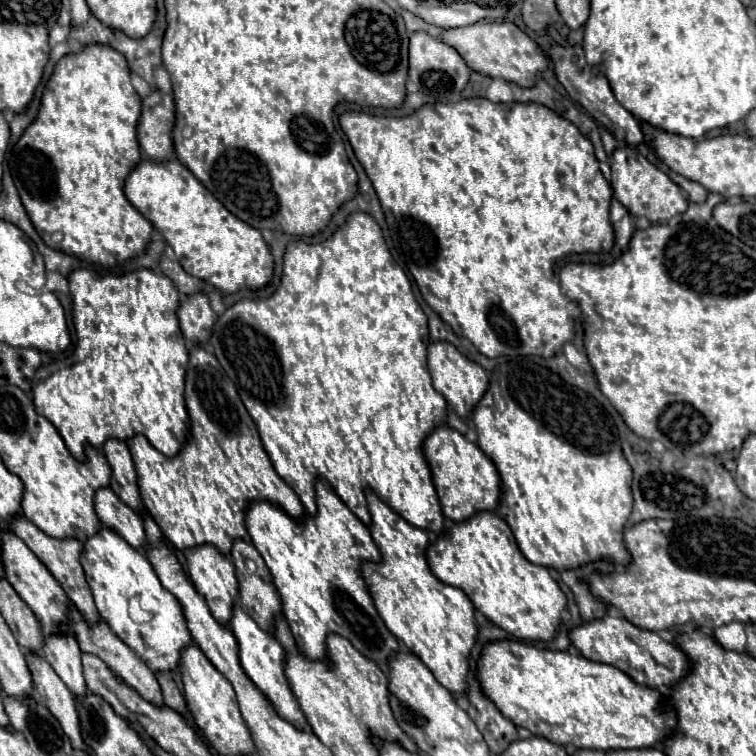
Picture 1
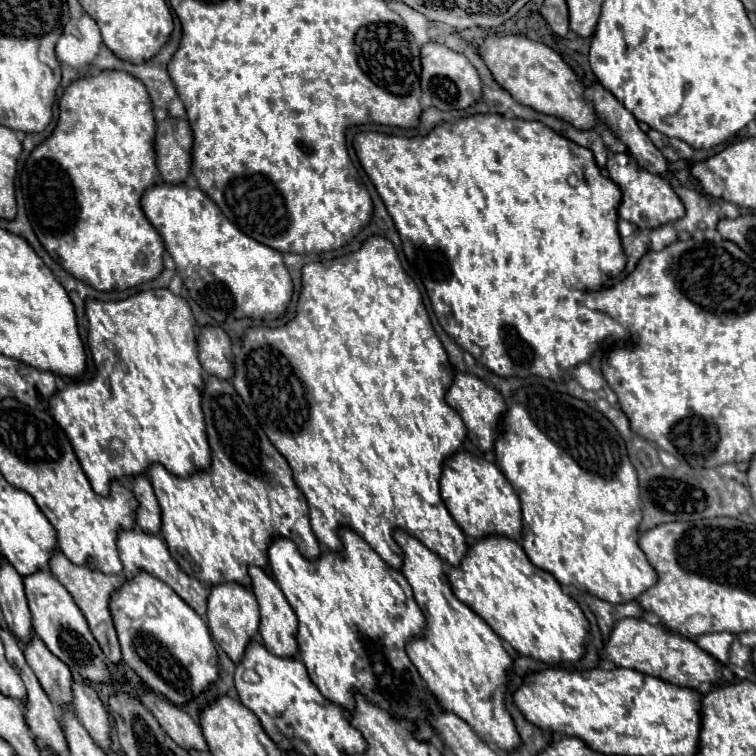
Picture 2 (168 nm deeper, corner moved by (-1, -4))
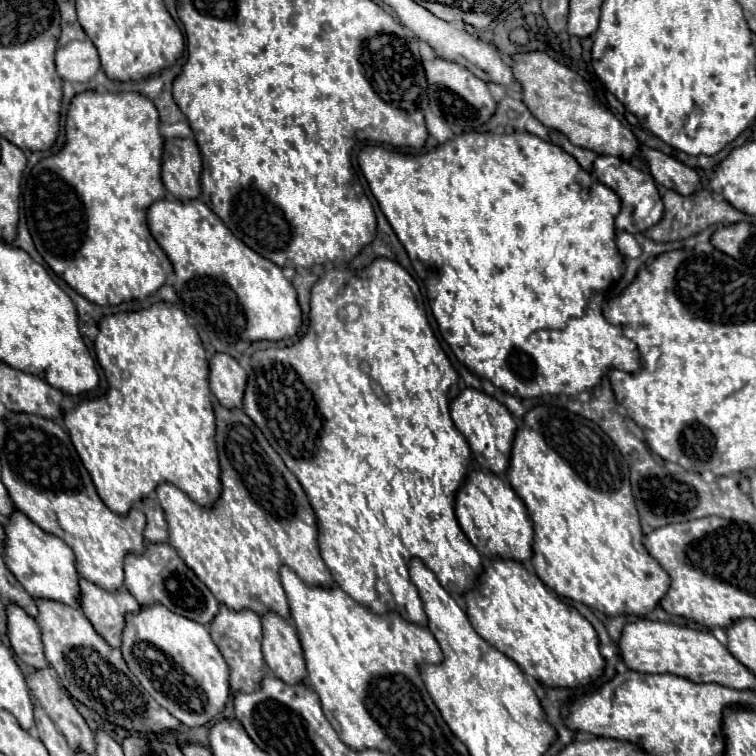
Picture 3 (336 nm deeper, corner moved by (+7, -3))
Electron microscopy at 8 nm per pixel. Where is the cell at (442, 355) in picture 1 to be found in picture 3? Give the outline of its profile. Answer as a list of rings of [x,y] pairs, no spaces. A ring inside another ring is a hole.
[[[466,388],[460,392],[460,396],[450,404],[450,412],[452,412],[452,420],[456,424],[456,428],[464,434],[464,438],[468,440],[468,446],[476,458],[476,462],[502,476],[508,470],[510,464],[510,452],[512,452],[512,442],[514,442],[514,434],[518,430],[516,420],[512,418],[512,414],[508,412],[508,408],[504,404],[500,404],[498,400],[490,398],[484,392]]]

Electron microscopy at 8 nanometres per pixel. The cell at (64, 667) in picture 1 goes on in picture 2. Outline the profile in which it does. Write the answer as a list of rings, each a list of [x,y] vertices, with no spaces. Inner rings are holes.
[[[72,679],[72,697],[74,697],[74,711],[90,737],[104,749],[108,751],[112,741],[110,741],[110,727],[108,727],[108,713],[98,699],[96,691],[80,679]]]

